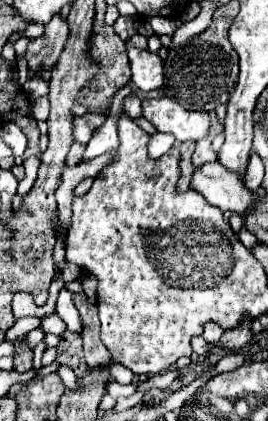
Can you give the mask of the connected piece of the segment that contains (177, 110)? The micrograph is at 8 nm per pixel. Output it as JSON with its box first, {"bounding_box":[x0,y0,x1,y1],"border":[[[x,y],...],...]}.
{"bounding_box":[143,97,211,141],"border":[[[169,97],[143,101],[143,117],[151,121],[157,131],[175,135],[177,141],[201,141],[211,129],[209,113],[187,111]]]}

